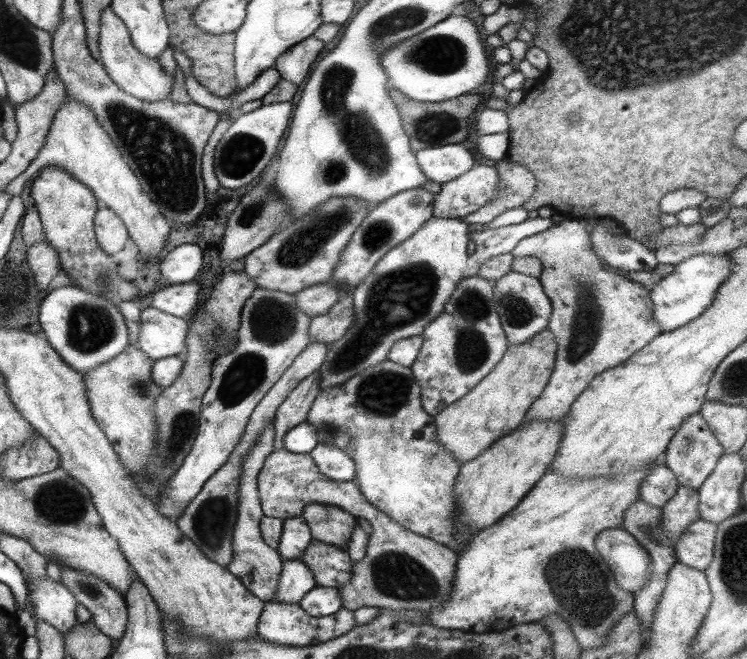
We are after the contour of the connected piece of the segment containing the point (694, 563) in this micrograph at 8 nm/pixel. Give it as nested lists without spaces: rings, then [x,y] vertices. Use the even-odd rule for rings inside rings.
[[[706,520],[689,523],[674,542],[678,562],[695,570],[705,570],[712,559],[717,525]]]

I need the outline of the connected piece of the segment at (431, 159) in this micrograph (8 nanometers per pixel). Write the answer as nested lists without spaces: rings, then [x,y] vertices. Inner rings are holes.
[[[461,143],[421,149],[415,153],[415,158],[428,180],[439,184],[461,176],[476,164],[473,154]]]

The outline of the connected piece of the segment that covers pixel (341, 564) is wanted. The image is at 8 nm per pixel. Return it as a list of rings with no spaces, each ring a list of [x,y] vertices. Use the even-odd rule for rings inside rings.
[[[312,539],[300,558],[309,567],[319,586],[337,588],[349,580],[352,560],[346,548]]]

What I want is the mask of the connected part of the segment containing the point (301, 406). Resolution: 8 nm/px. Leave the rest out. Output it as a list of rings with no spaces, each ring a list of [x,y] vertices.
[[[313,371],[309,376],[302,378],[277,406],[272,420],[275,429],[272,451],[282,448],[282,438],[290,428],[304,422],[305,415],[319,389],[320,376],[317,371]]]

